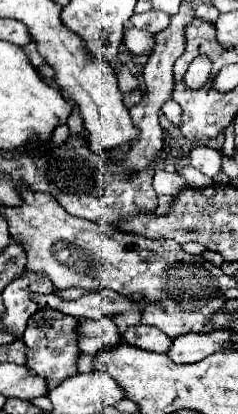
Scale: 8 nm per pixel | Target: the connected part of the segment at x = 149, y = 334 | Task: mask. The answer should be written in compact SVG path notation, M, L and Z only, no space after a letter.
M148 325L128 327L122 337L128 345L146 349L146 351L154 351L154 353L166 353L166 347L170 347L170 341L172 341L160 329L148 327Z

